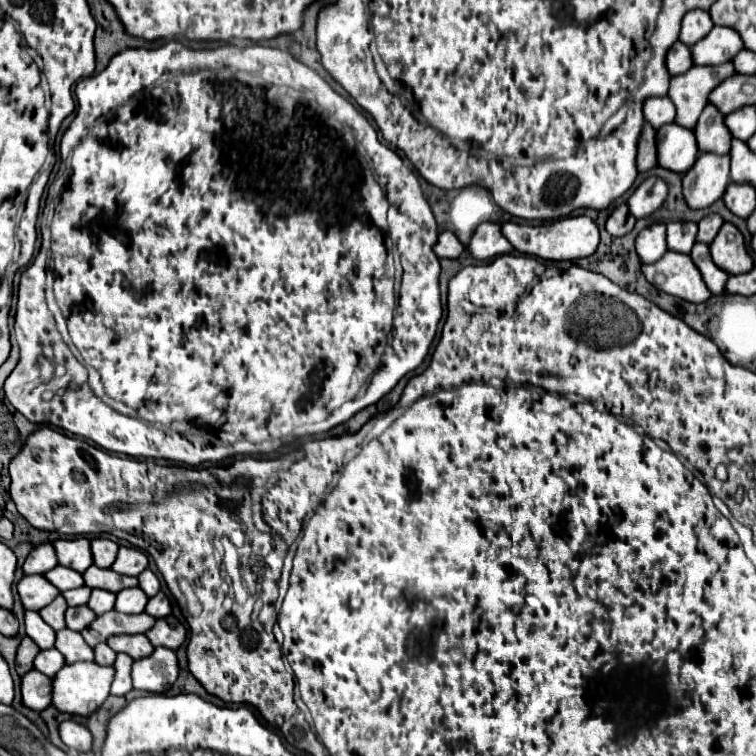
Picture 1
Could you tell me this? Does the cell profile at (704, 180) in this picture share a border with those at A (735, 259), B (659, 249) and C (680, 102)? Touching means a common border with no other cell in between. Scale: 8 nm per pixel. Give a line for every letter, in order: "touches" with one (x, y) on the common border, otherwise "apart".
A: apart
B: apart
C: apart

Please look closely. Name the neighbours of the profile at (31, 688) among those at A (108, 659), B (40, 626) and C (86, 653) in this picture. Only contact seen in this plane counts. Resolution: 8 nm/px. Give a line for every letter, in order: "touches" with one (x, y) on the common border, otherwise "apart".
A: apart
B: apart
C: apart

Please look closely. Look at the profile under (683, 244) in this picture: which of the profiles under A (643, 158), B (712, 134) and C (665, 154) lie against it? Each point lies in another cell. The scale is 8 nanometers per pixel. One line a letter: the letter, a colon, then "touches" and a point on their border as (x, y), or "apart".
A: apart
B: apart
C: apart

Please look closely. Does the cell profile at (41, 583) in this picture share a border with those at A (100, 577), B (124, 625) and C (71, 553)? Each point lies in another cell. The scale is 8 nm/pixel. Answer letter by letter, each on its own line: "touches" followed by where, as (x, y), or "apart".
A: apart
B: apart
C: apart

